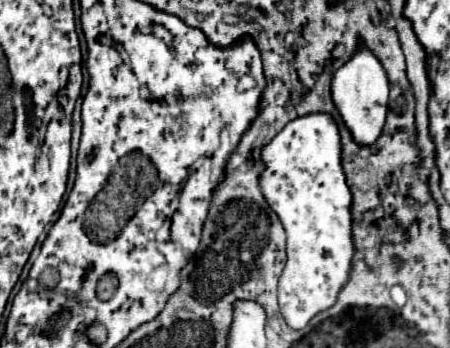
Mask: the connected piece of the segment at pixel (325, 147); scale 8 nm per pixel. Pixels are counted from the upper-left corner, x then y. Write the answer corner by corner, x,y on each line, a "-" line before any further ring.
308,114
288,122
264,148
260,160
264,170
258,178
260,190
268,206
278,214
286,230
288,262
278,284
278,302
286,324
294,330
304,328
312,316
330,308
338,290
348,278
352,260
352,234
350,234
350,190
340,166
340,134
338,126
328,114

